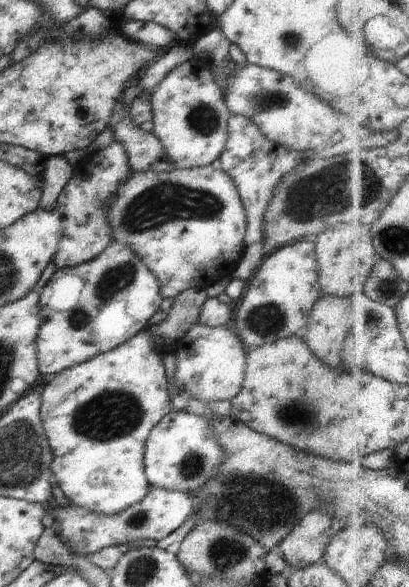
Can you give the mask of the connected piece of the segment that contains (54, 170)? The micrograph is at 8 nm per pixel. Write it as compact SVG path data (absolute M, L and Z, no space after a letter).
M51 156L46 159L46 167L41 175L44 183L40 207L51 209L63 191L64 185L74 177L75 167L63 156Z

